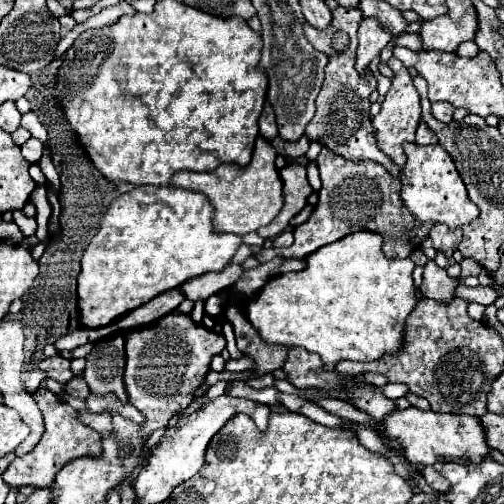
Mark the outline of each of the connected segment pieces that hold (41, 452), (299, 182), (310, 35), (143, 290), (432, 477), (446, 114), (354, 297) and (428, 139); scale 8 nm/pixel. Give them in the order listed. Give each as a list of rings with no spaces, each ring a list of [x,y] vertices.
[[[38,388],[36,390],[36,402],[42,410],[44,416],[44,436],[38,442],[38,446],[28,454],[22,456],[18,460],[14,460],[8,470],[2,474],[2,478],[10,484],[10,486],[38,486],[38,488],[50,488],[54,482],[54,476],[58,474],[58,470],[68,464],[70,460],[82,458],[82,456],[92,456],[98,458],[102,456],[102,440],[100,434],[96,430],[92,430],[90,426],[82,424],[78,418],[78,412],[60,400],[58,394],[46,390],[46,388]]]
[[[290,162],[286,168],[282,168],[280,178],[284,182],[284,208],[266,228],[258,230],[262,238],[276,238],[282,234],[290,220],[308,204],[308,196],[314,192],[306,178],[306,166],[300,162]]]
[[[338,6],[334,12],[334,16],[338,16],[338,32],[346,32],[350,38],[350,46],[344,52],[334,50],[332,40],[334,40],[334,30],[328,28],[324,32],[312,28],[310,24],[304,26],[304,36],[308,38],[308,42],[324,52],[328,56],[328,66],[326,66],[326,78],[322,84],[322,90],[316,98],[316,114],[314,118],[308,122],[306,126],[306,134],[310,140],[320,142],[322,146],[330,148],[332,152],[348,158],[348,160],[374,160],[380,162],[382,166],[386,166],[386,170],[398,178],[400,176],[400,168],[378,148],[378,140],[374,136],[374,128],[368,116],[370,110],[370,100],[368,96],[372,94],[372,90],[376,90],[376,78],[370,74],[368,78],[360,78],[360,74],[354,68],[354,60],[356,60],[356,30],[358,24],[362,22],[362,12],[356,8],[342,8]]]
[[[138,186],[118,196],[110,204],[108,212],[102,218],[100,230],[90,240],[82,256],[82,270],[78,274],[80,322],[88,328],[106,326],[118,320],[120,316],[124,316],[126,312],[146,304],[154,296],[180,286],[188,278],[212,270],[224,270],[232,262],[236,250],[240,248],[242,236],[216,232],[212,226],[212,218],[214,218],[214,206],[210,206],[210,200],[206,200],[206,196],[176,186],[168,186],[168,188]]]
[[[424,466],[424,468],[422,468],[422,476],[424,476],[424,480],[426,480],[434,490],[438,490],[438,492],[446,492],[446,490],[450,488],[448,480],[446,480],[438,470],[434,470],[432,466]]]
[[[434,102],[432,104],[432,114],[436,120],[440,122],[452,122],[452,114],[454,114],[454,106],[450,102]]]
[[[354,232],[306,256],[304,270],[268,278],[252,298],[244,300],[244,314],[262,340],[270,344],[302,346],[308,352],[316,352],[324,364],[336,364],[344,358],[378,360],[382,354],[394,354],[402,346],[404,320],[416,306],[412,270],[412,260],[388,260],[382,254],[382,236],[374,232]]]
[[[420,122],[416,132],[416,144],[438,144],[438,136],[434,130],[426,126],[426,122]]]

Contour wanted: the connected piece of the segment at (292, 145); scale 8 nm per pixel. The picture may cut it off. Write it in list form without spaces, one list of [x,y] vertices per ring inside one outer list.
[[[304,134],[304,136],[300,136],[300,138],[298,138],[298,140],[294,140],[294,142],[284,142],[286,156],[288,156],[290,160],[304,156],[304,154],[306,154],[306,150],[308,150],[308,146],[310,146],[310,140],[306,140],[306,134]]]

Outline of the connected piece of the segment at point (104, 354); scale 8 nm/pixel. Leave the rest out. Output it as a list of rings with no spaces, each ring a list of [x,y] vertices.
[[[108,336],[94,344],[92,352],[86,356],[84,380],[90,386],[92,394],[108,394],[116,392],[120,400],[126,400],[124,392],[124,338]]]

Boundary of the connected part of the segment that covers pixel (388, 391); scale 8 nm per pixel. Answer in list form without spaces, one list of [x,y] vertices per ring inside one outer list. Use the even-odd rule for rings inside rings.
[[[386,384],[386,386],[374,386],[374,388],[378,388],[390,400],[396,400],[396,398],[408,394],[408,388],[404,384]]]

